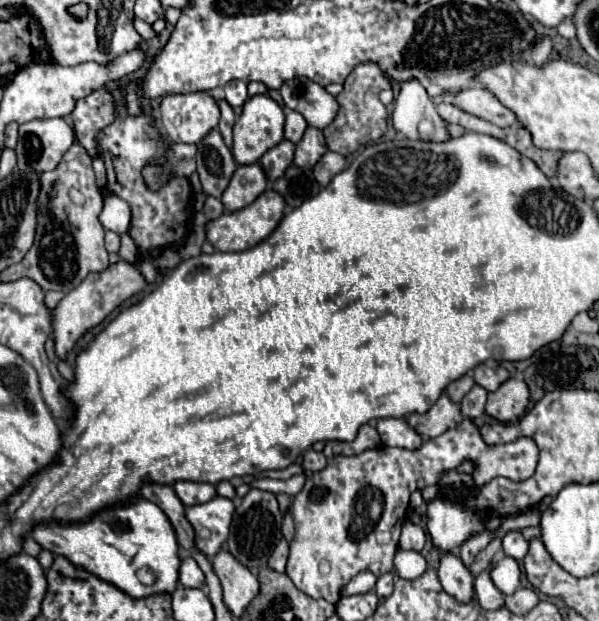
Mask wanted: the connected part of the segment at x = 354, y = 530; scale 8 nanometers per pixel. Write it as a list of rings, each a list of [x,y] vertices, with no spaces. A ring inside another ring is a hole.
[[[463,418],[455,428],[443,432],[435,440],[425,440],[417,450],[381,446],[355,456],[335,456],[333,462],[321,472],[307,474],[303,490],[293,498],[291,512],[295,520],[295,540],[291,542],[287,574],[293,580],[293,584],[307,596],[325,598],[327,602],[337,604],[341,590],[349,584],[349,580],[355,574],[369,570],[375,576],[381,576],[383,572],[389,572],[393,568],[393,556],[399,548],[401,526],[407,520],[411,492],[423,490],[429,484],[439,484],[439,480],[447,472],[459,468],[465,460],[473,462],[473,480],[477,486],[487,484],[487,480],[493,480],[495,476],[505,476],[513,482],[521,482],[533,476],[537,468],[537,456],[539,450],[535,442],[527,438],[515,440],[511,444],[487,446],[479,434],[479,428],[469,418]],[[323,560],[329,564],[329,572],[321,572]]]

